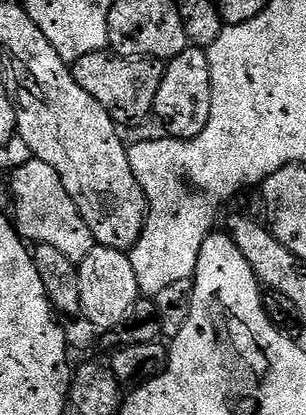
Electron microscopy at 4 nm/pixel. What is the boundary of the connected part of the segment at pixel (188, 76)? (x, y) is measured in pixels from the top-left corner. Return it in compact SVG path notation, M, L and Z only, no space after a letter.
M189 47L164 65L162 87L154 95L152 108L155 120L164 124L169 138L178 141L194 141L205 136L208 124L214 121L212 115L212 80L210 79L210 59L200 47Z

